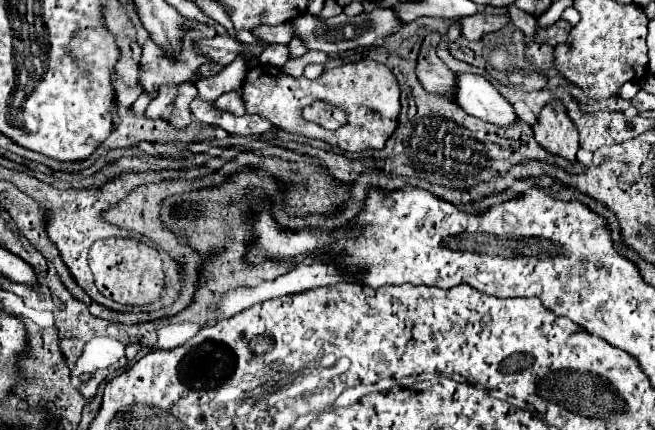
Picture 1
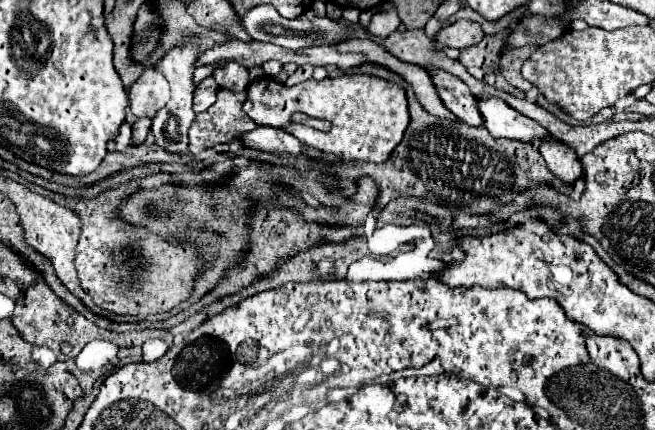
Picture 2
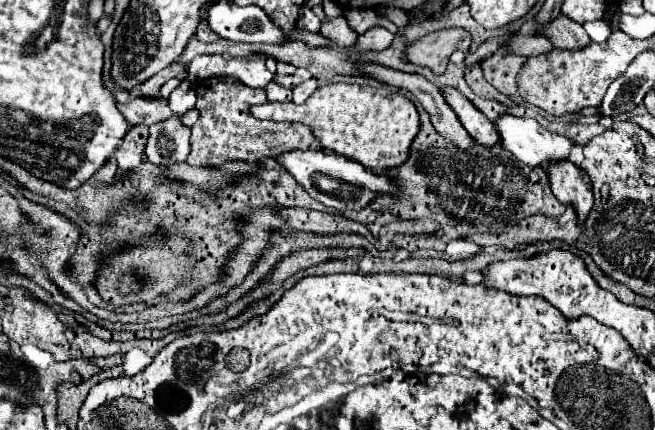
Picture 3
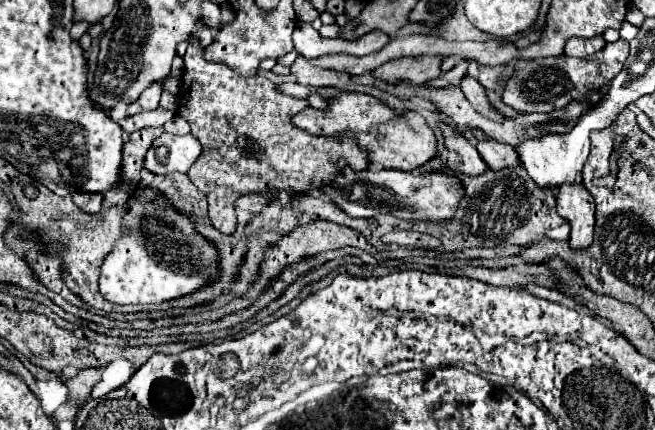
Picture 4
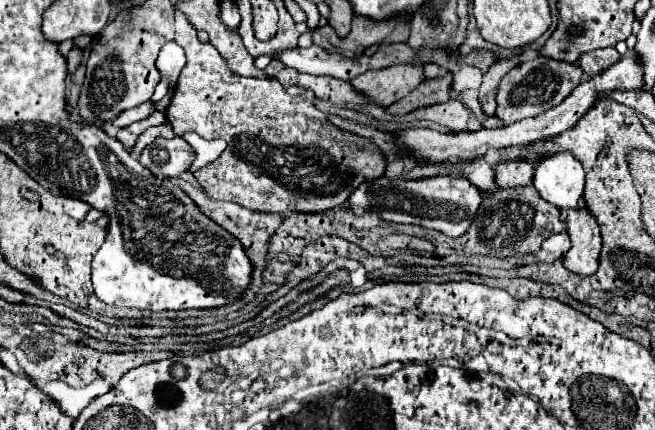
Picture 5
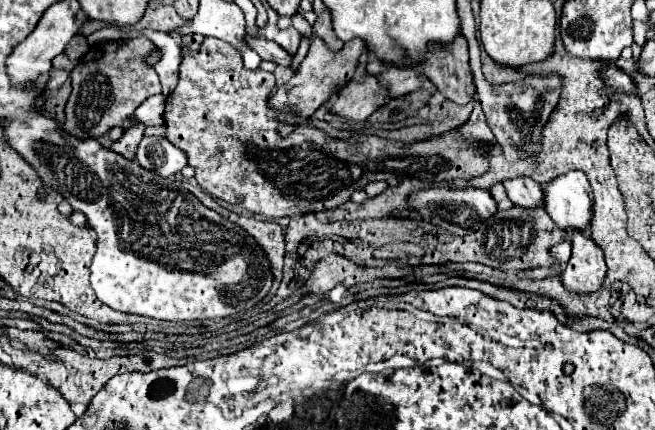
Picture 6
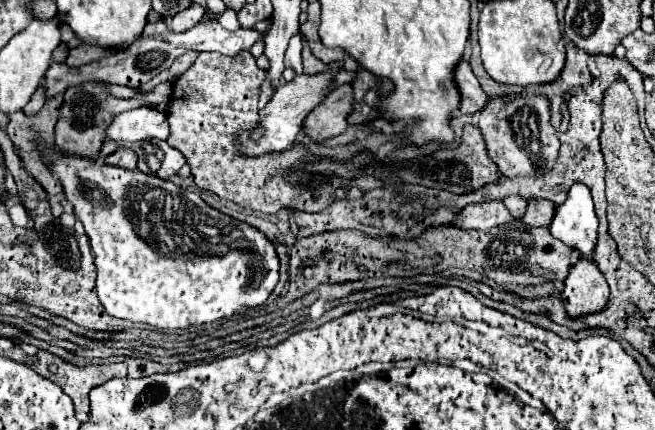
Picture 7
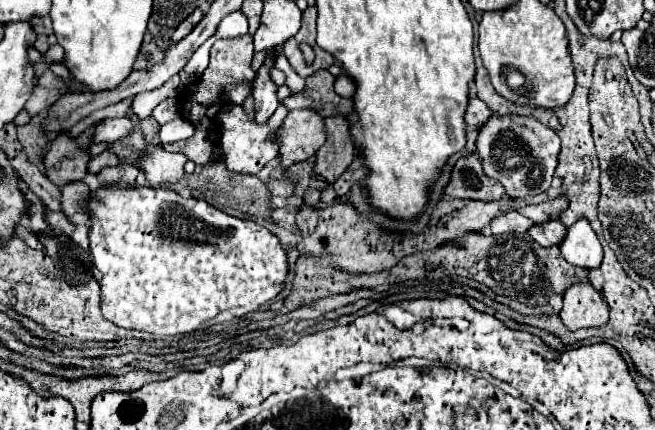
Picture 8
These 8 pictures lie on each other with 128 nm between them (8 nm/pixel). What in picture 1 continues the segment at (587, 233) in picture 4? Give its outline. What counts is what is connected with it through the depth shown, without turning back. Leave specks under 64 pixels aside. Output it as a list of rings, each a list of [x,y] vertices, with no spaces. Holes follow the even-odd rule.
[[[550,100],[534,126],[536,142],[550,154],[566,158],[570,164],[576,162],[578,152],[578,132],[560,100]]]

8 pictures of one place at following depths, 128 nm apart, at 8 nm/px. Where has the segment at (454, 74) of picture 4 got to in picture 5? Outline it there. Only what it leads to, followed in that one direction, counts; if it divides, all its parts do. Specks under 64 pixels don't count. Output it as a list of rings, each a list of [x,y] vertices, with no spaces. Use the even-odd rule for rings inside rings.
[[[444,74],[434,80],[424,80],[418,88],[414,88],[408,96],[394,102],[390,108],[386,108],[388,114],[408,114],[412,110],[418,110],[422,106],[434,106],[442,104],[450,98],[450,82],[452,74]]]

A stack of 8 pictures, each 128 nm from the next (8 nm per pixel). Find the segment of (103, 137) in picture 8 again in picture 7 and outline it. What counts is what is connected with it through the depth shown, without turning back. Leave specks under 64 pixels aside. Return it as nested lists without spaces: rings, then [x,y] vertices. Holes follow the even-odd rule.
[[[142,106],[116,116],[116,120],[108,126],[106,138],[126,140],[126,142],[152,140],[152,138],[166,140],[168,132],[170,128],[168,128],[166,116],[154,108]]]

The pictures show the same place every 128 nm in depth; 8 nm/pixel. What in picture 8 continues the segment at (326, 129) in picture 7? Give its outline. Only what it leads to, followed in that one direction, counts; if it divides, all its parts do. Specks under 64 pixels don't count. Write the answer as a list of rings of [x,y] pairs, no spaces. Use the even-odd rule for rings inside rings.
[[[292,110],[280,128],[280,164],[290,168],[296,162],[304,162],[316,154],[320,144],[324,144],[324,118],[316,110]]]

